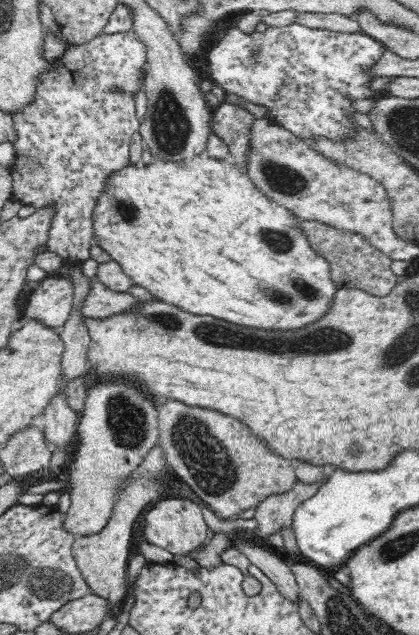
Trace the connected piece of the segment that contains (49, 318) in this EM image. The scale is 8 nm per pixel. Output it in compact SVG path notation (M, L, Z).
M50 276L29 290L24 315L49 328L65 326L74 303L74 286L62 277Z

